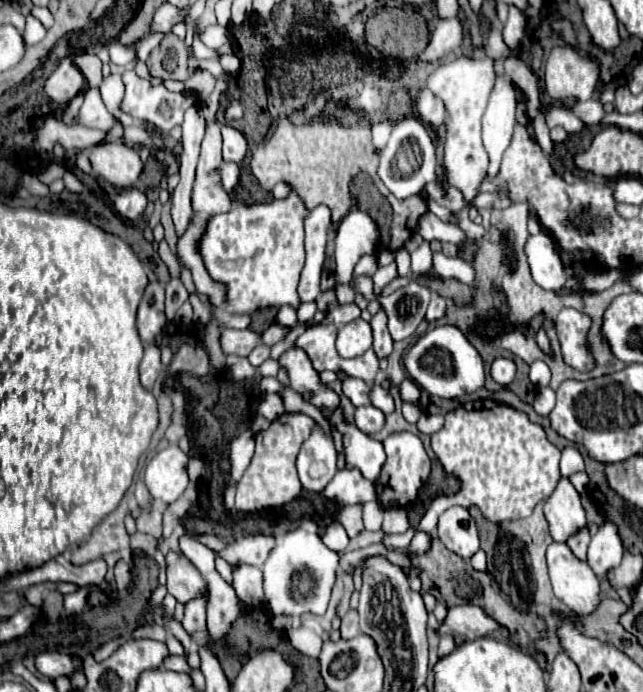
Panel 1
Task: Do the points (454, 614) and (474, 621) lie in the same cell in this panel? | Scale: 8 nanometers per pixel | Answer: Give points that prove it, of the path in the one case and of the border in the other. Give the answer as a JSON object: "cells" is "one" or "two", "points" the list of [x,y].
{"cells":"one","points":[[464,617]]}

